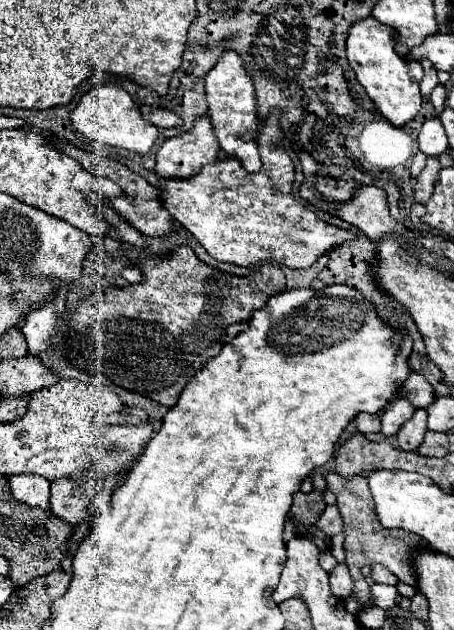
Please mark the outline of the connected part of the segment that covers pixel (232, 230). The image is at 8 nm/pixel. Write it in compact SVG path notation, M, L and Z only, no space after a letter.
M272 111L266 117L258 137L260 157L262 157L262 169L258 173L248 173L238 159L220 159L212 165L206 165L198 175L190 179L178 179L178 181L172 179L162 185L160 191L162 207L184 229L188 229L216 261L234 263L240 267L250 267L270 261L278 265L288 265L292 269L302 269L310 267L324 251L356 237L346 229L322 221L314 211L306 209L300 201L294 201L294 197L290 195L294 183L294 165L292 159L288 159L288 153L280 141L282 141L282 131L278 125L278 111Z

